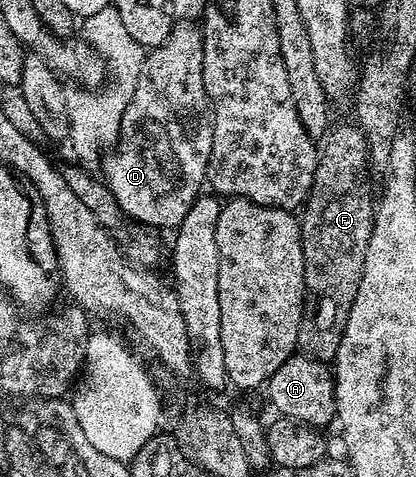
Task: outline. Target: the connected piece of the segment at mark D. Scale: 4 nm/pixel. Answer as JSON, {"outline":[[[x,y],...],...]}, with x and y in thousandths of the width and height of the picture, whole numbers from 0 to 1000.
{"outline":[[[466,44],[423,48],[389,96],[349,109],[337,161],[293,239],[284,298],[252,327],[250,382],[305,459],[387,480],[435,472],[495,384],[512,260],[490,187],[483,55]]]}

